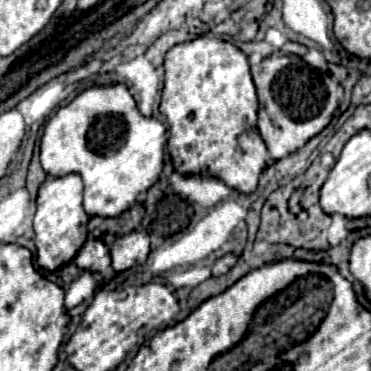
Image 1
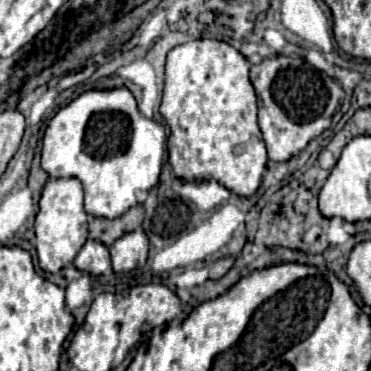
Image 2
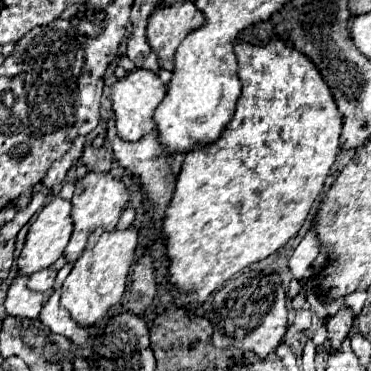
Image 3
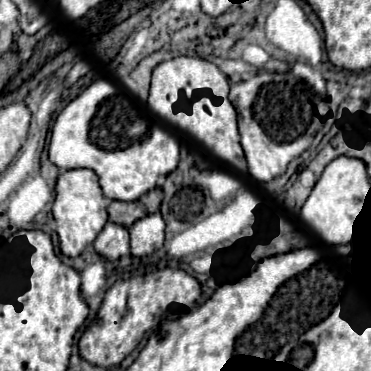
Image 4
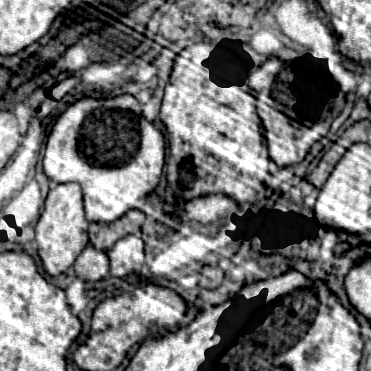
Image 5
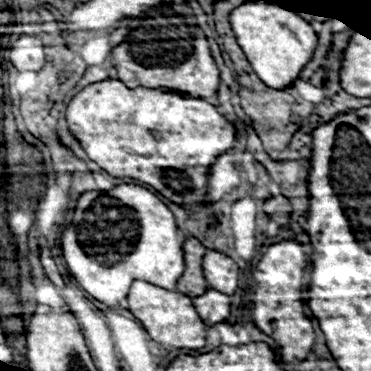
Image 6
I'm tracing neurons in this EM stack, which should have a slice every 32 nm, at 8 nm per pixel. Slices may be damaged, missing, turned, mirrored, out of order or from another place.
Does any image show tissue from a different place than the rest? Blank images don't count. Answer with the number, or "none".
3

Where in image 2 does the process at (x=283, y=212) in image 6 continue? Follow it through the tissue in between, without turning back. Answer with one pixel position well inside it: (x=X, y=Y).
(x=219, y=269)

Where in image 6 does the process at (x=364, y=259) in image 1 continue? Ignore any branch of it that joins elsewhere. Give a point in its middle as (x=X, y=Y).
(x=368, y=70)

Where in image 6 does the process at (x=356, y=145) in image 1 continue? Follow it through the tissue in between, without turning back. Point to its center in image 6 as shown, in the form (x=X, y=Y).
(x=278, y=43)

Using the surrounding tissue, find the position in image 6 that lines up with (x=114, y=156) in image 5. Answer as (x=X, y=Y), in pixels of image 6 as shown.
(x=126, y=235)

